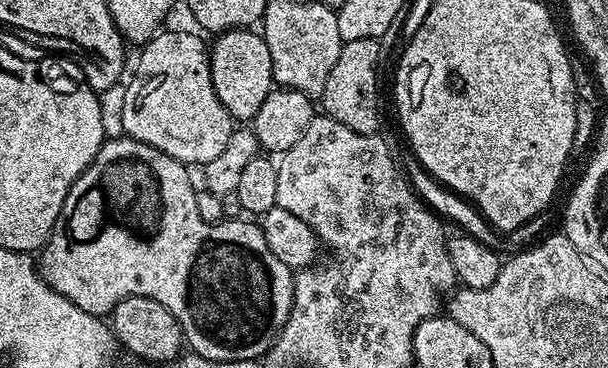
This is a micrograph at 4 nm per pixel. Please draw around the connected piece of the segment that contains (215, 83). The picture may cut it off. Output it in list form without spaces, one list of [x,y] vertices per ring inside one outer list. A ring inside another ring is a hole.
[[[229,29],[226,33],[217,34],[209,46],[210,70],[212,71],[212,87],[216,87],[216,95],[220,103],[233,117],[235,122],[253,122],[256,111],[260,111],[264,99],[268,99],[270,90],[275,88],[274,76],[272,75],[272,55],[268,55],[268,43],[263,39],[261,32],[249,29]]]

